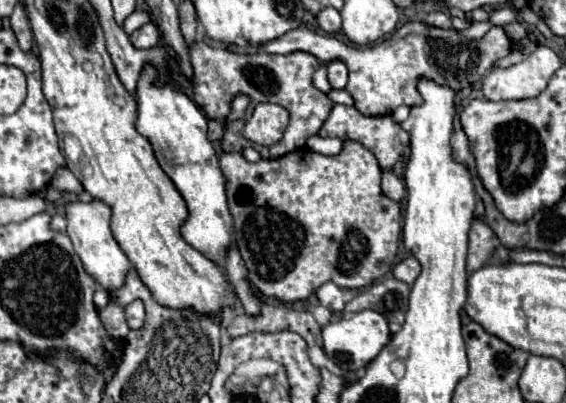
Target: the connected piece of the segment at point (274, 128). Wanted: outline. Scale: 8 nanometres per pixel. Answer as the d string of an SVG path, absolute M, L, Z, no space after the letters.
M262 103L254 109L254 115L244 127L244 135L254 143L274 145L282 139L288 125L288 111L276 103Z

